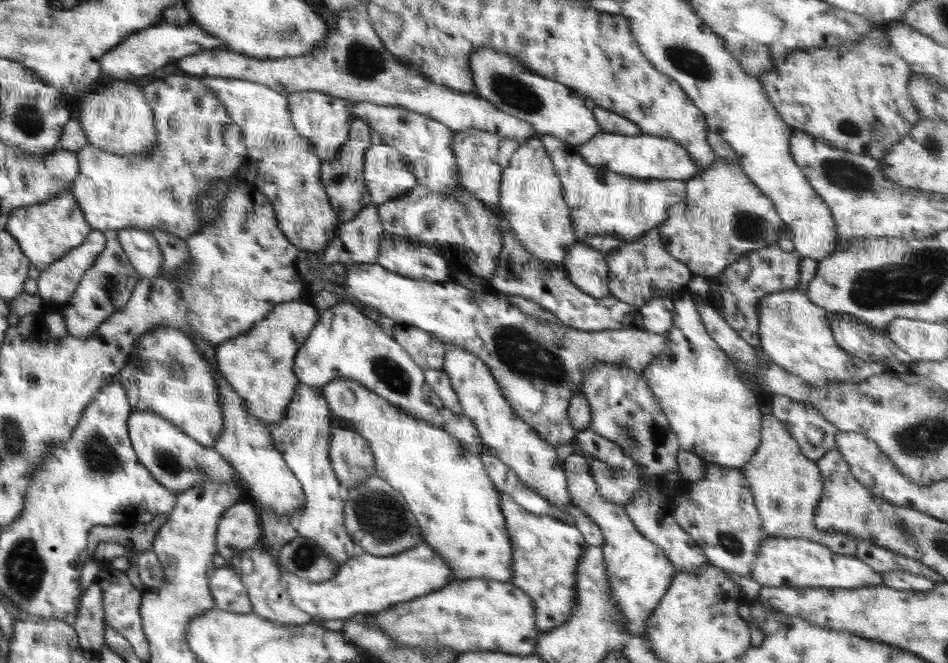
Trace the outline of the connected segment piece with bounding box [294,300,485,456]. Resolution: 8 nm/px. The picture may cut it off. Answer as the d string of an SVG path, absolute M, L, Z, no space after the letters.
M352 300L340 302L320 311L314 330L308 334L306 342L304 342L303 346L300 346L300 350L298 350L296 358L294 358L294 373L296 373L300 383L319 387L323 387L328 382L336 379L354 379L410 416L425 420L429 424L445 430L448 435L460 440L461 446L468 453L480 456L485 450L479 430L476 429L472 419L464 414L456 414L446 408L442 399L425 383L424 370L394 340L390 332L383 329L377 322L364 316L359 304Z

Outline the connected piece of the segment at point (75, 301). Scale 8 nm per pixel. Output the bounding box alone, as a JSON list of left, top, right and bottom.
[58,232,140,339]

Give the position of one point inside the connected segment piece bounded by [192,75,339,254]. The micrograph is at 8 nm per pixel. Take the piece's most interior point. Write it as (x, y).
(288, 169)

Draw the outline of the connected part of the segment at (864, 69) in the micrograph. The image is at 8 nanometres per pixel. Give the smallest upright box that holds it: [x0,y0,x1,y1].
[760,25,920,159]

